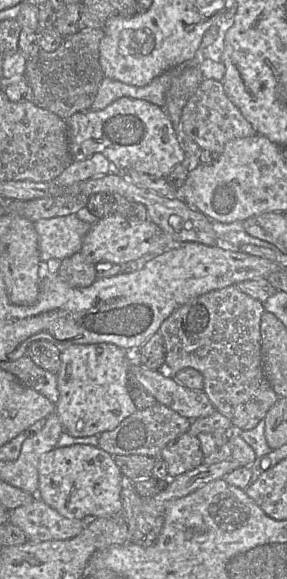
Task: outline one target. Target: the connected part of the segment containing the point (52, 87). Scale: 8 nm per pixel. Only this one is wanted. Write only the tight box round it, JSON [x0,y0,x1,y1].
[25,29,105,121]

